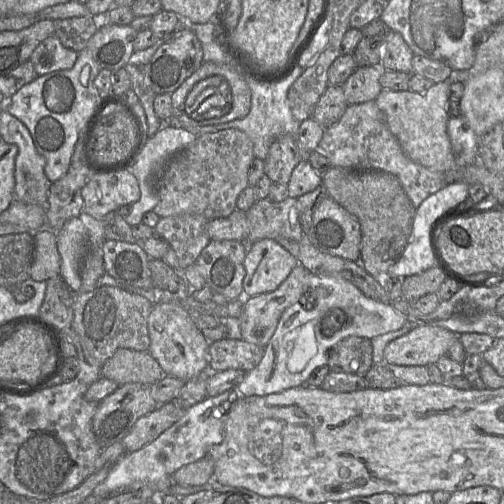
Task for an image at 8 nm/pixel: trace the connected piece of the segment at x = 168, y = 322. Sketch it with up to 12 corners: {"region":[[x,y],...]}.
{"region":[[179,304],[153,305],[148,352],[165,376],[209,370],[210,341]]}

